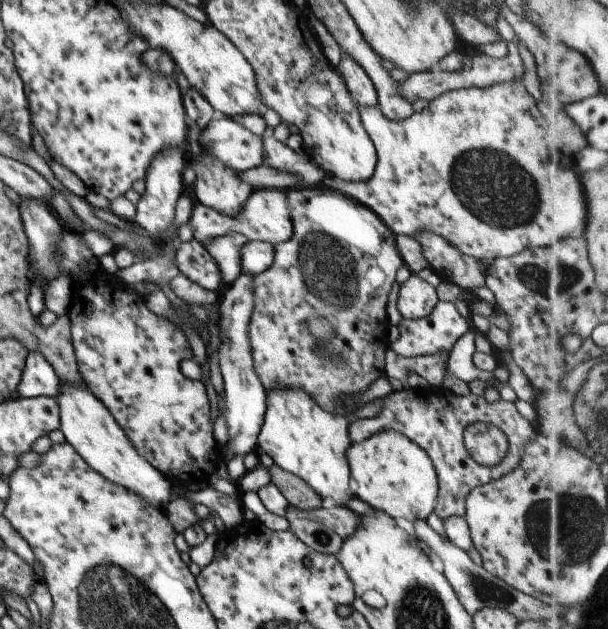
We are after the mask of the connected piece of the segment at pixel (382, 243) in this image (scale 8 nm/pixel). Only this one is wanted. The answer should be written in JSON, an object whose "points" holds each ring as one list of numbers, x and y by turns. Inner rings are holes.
{"points":[[328,187,292,188,285,195,294,223,294,235,285,243,274,246,274,261,270,268,252,277,255,309,250,317,248,337,254,371,258,373,266,394,282,387,300,389,327,413,350,415,355,409,342,405,344,397,362,395,374,381,386,375,391,328,387,301,397,271,403,267,404,261,392,231,370,209,352,197],[312,315,326,317,334,325,332,339,320,343,318,337,308,331,306,319],[324,351,332,351,336,359,330,361]]}

